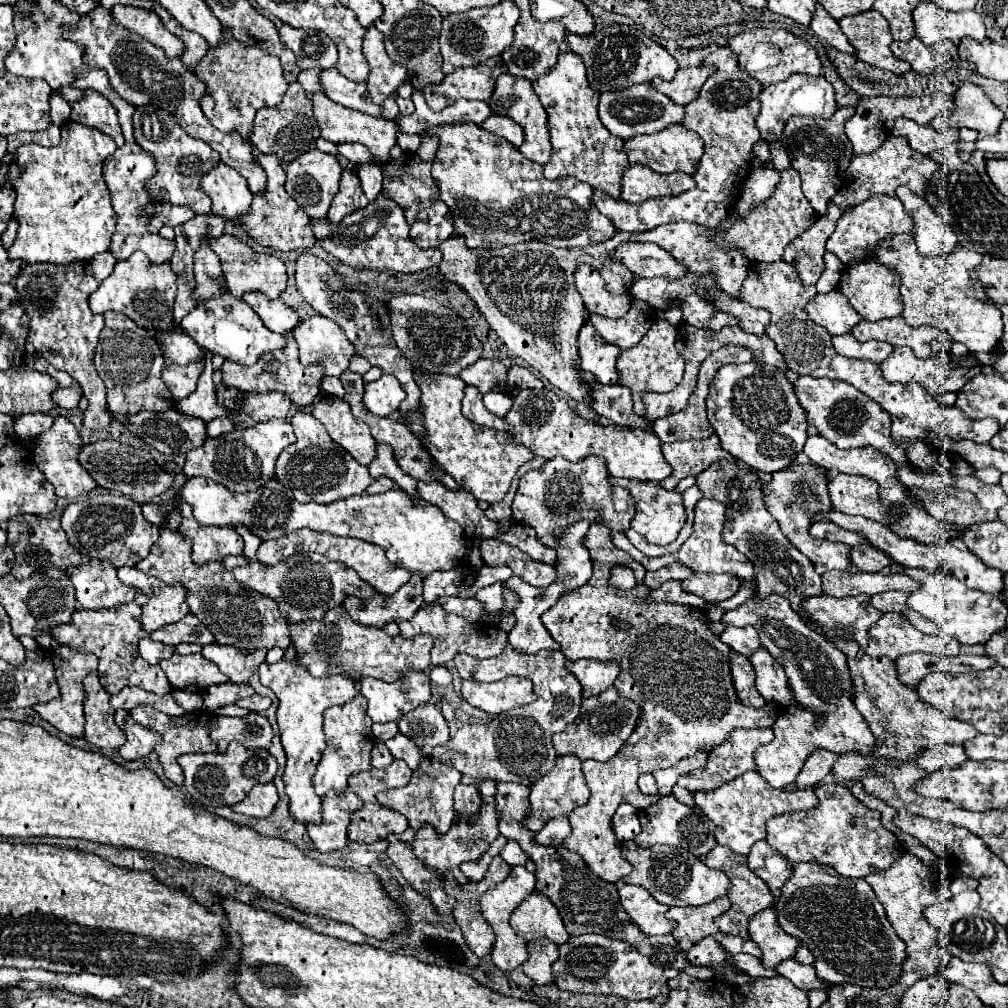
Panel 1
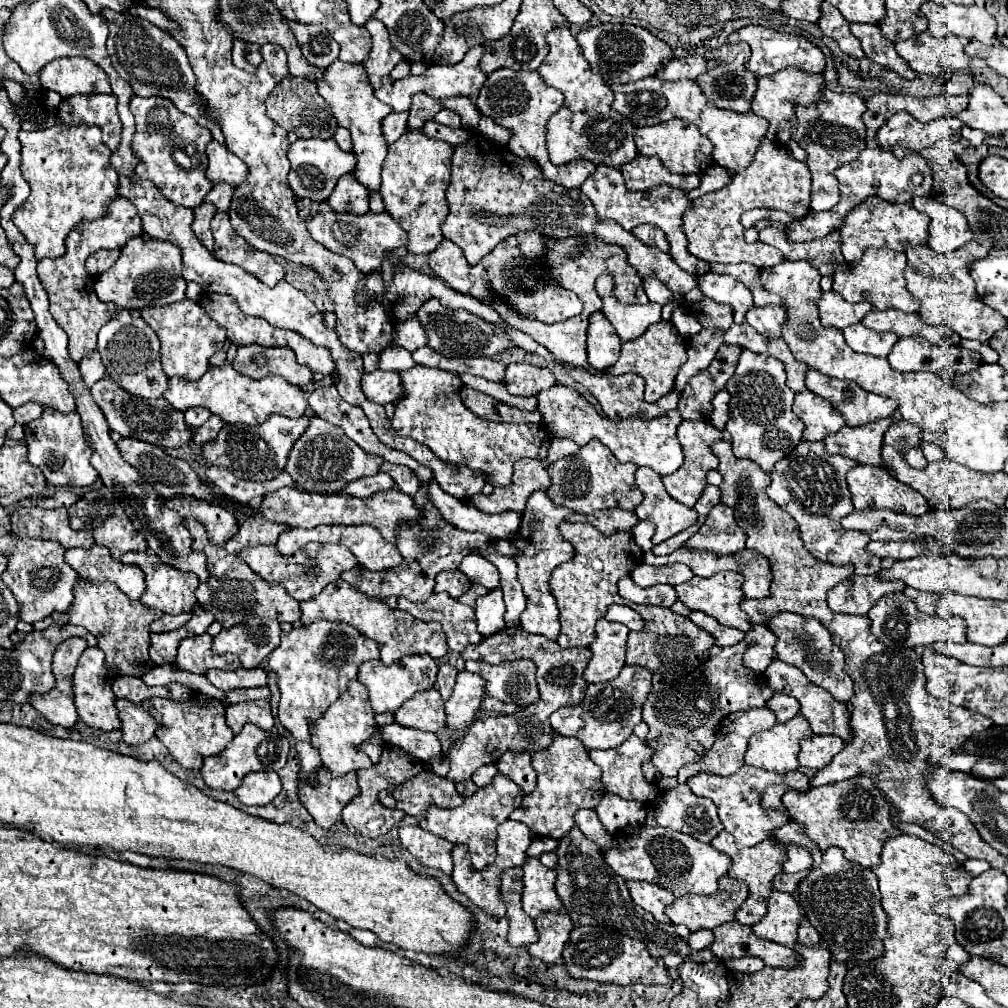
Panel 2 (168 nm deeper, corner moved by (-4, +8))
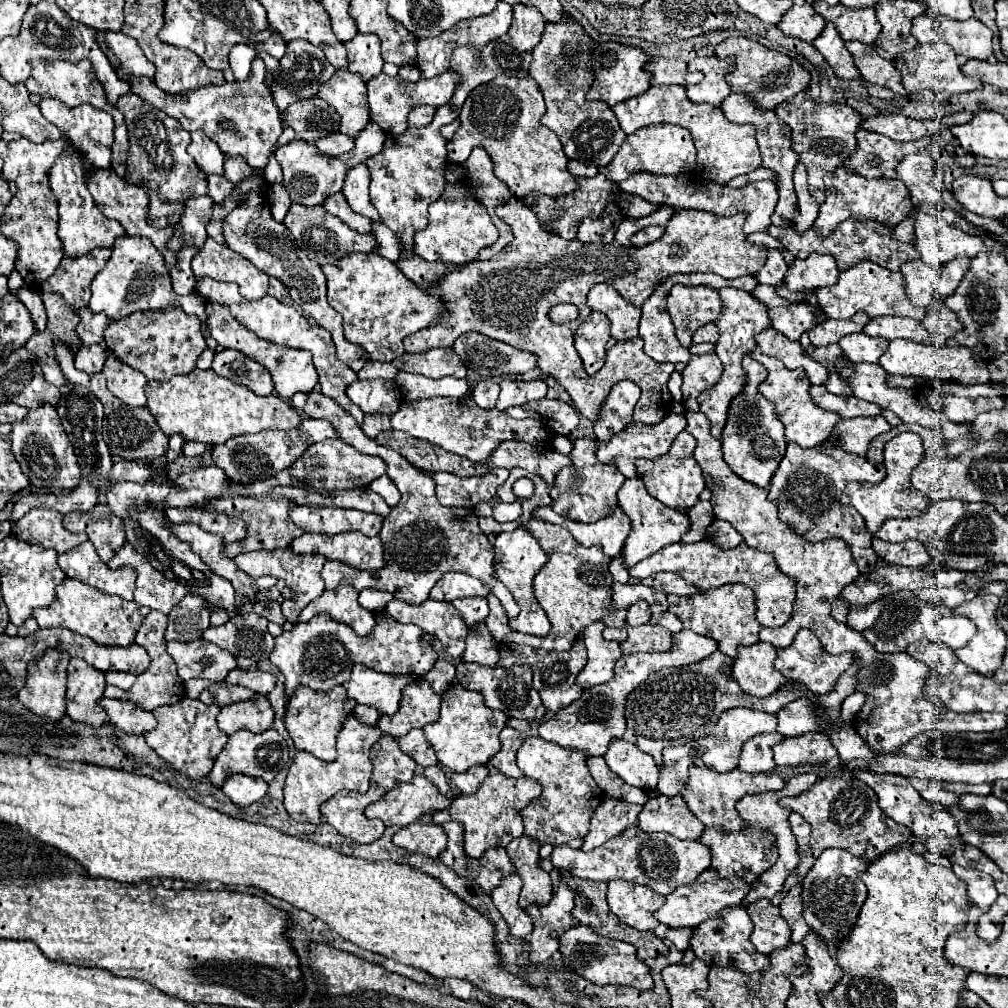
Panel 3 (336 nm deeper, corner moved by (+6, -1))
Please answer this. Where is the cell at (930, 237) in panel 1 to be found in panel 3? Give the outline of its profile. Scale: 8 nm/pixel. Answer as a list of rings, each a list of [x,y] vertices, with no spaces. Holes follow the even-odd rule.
[[[916,212],[916,250],[924,264],[936,266],[950,262],[958,254],[976,258],[976,254],[988,252],[990,246],[980,236],[948,226],[936,216]]]

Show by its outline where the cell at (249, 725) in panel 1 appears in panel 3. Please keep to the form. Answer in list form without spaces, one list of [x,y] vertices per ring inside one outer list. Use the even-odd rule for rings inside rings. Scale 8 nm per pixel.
[[[254,694],[248,702],[232,702],[226,704],[218,714],[218,726],[224,734],[234,734],[236,730],[264,732],[272,726],[274,710],[266,696]]]

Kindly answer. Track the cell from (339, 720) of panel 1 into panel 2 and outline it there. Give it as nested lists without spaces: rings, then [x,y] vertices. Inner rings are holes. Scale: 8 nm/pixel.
[[[352,681],[348,691],[344,695],[340,695],[338,701],[334,701],[326,709],[322,719],[318,719],[312,725],[312,743],[320,749],[324,767],[332,773],[332,777],[346,775],[350,771],[366,769],[372,765],[370,757],[366,753],[360,753],[356,747],[362,745],[364,741],[370,741],[374,737],[374,733],[378,733],[378,729],[380,727],[374,721],[372,707],[368,705],[368,691],[358,681]]]

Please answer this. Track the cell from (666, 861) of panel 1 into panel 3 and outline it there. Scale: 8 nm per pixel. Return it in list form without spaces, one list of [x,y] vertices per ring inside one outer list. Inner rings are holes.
[[[638,826],[626,828],[620,836],[590,852],[574,850],[570,846],[558,846],[550,854],[552,866],[556,870],[568,870],[576,878],[604,882],[612,878],[624,878],[628,882],[650,886],[662,896],[670,894],[678,886],[692,884],[696,876],[710,866],[710,858],[710,848],[698,840],[678,840],[670,834],[646,834]]]

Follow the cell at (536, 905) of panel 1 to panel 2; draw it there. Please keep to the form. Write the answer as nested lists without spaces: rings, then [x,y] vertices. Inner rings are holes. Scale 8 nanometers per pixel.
[[[526,859],[524,863],[524,891],[522,907],[528,917],[536,919],[540,913],[560,913],[560,899],[554,891],[556,871],[544,867],[538,859]]]

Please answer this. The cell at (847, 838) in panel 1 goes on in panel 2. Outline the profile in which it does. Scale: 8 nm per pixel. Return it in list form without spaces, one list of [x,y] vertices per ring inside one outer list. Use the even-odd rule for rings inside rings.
[[[868,775],[812,787],[808,793],[788,791],[784,793],[782,801],[790,821],[802,825],[804,835],[814,841],[820,851],[828,847],[840,847],[848,861],[856,861],[862,867],[876,865],[880,861],[880,851],[884,843],[890,837],[900,835],[890,819],[890,803]]]

